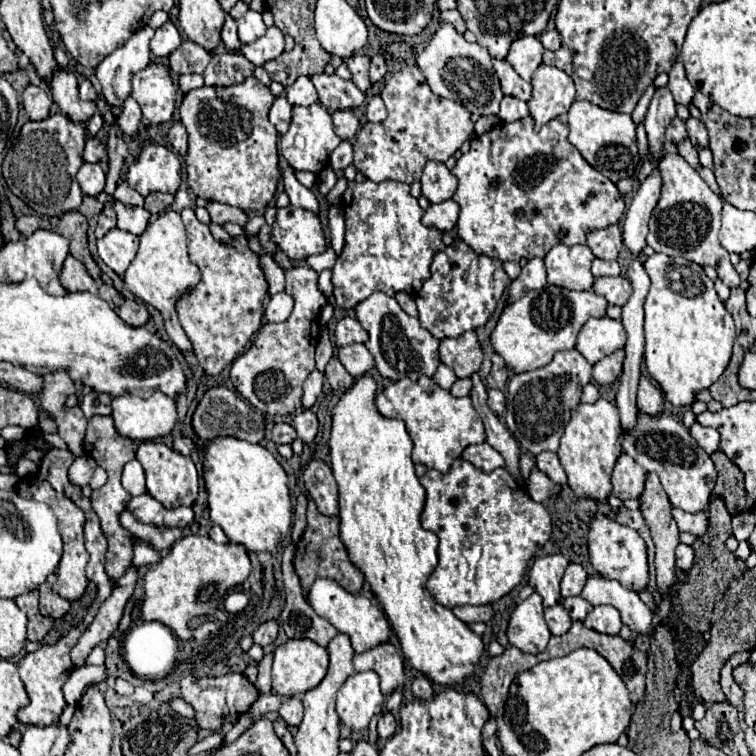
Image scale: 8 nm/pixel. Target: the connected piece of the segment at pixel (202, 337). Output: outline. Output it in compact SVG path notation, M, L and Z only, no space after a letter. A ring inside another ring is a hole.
M193 208L181 212L187 228L189 258L201 270L201 282L175 304L179 322L193 342L199 366L209 376L221 374L237 354L245 350L263 318L263 298L267 296L267 280L259 266L259 256L253 254L245 238L235 238L233 246L219 244L207 224L195 218Z

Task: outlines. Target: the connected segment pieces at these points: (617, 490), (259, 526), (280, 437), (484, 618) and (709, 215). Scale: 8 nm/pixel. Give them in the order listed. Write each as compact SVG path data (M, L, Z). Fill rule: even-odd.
M621 454L613 476L611 476L611 484L613 484L613 496L621 498L621 500L629 500L629 498L639 498L645 486L645 470L629 456L629 454Z
M221 436L217 440L211 440L207 452L205 452L205 486L207 486L207 506L209 506L209 518L213 524L221 526L229 542L243 544L249 552L277 552L277 546L283 542L283 538L291 530L291 496L287 488L287 474L281 468L281 464L271 456L267 448L261 444L249 444L243 440L233 440L229 436Z
M275 424L273 432L271 432L271 438L275 444L293 444L293 440L297 438L295 434L295 428L289 426L289 424Z
M489 604L485 606L455 606L453 608L453 614L467 622L467 624L473 624L473 622L489 622L493 618L493 608Z
M667 154L661 158L661 176L663 176L663 190L653 210L649 222L649 236L647 244L661 254L667 256L683 256L699 266L715 266L719 278L729 286L739 286L739 274L735 272L727 250L719 244L717 232L721 226L721 206L723 200L703 182L703 178L681 160L679 154Z

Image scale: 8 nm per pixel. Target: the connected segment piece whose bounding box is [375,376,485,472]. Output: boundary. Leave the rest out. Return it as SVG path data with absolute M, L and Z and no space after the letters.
M425 376L419 380L401 378L385 386L375 396L375 408L385 418L401 418L407 424L409 436L413 434L413 462L439 472L449 472L453 460L461 456L465 446L485 442L485 428L471 404L471 398L455 398L449 390L443 390Z

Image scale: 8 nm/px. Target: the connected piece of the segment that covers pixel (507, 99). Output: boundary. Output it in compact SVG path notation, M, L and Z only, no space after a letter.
M503 96L501 112L499 112L499 118L503 122L515 122L515 120L521 120L525 116L529 116L529 110L527 110L527 104L523 100L517 100L513 96Z

